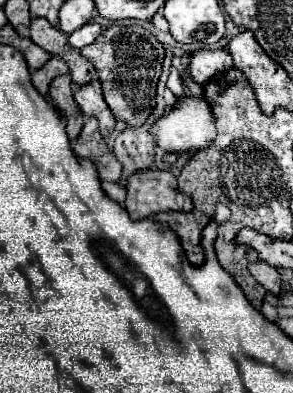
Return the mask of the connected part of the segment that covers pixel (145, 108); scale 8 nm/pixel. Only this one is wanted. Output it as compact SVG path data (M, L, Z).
M130 19L120 25L112 25L104 29L92 45L82 47L80 53L94 65L98 81L102 83L104 101L108 103L112 115L128 127L140 127L150 115L150 107L154 109L156 95L152 95L152 91L156 91L164 59L164 47L152 35L152 23Z

